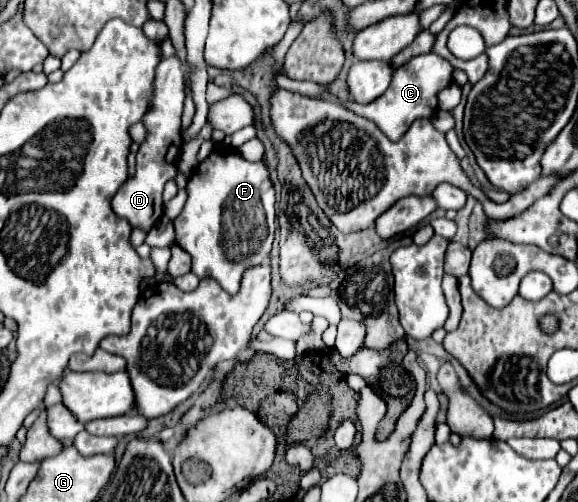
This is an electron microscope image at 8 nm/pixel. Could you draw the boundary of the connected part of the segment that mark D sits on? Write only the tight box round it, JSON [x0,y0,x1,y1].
[114,54,186,228]

